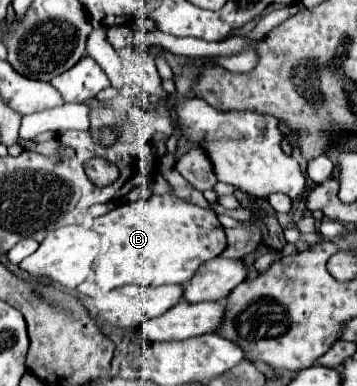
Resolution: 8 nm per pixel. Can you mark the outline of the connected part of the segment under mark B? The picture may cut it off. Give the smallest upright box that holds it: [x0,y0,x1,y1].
[92,195,226,291]

